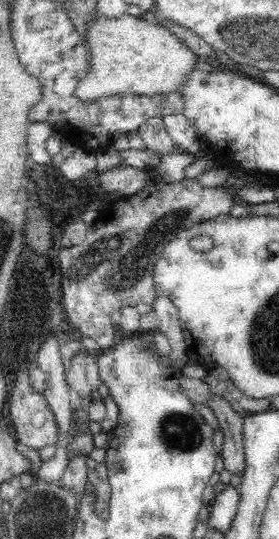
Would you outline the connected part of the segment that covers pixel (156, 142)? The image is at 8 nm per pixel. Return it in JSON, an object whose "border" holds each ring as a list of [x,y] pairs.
{"border":[[[153,117],[149,119],[139,127],[137,134],[143,140],[143,145],[145,145],[142,150],[143,152],[158,154],[162,158],[165,155],[171,155],[178,151],[173,139],[165,130],[163,118]]]}

